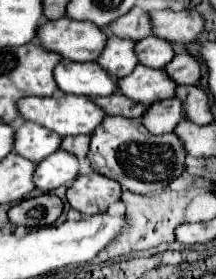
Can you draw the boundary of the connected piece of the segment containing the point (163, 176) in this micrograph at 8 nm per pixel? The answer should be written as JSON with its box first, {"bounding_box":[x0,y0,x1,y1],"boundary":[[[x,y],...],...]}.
{"bounding_box":[88,116,186,194],"boundary":[[[106,116],[104,122],[94,130],[88,158],[96,172],[116,180],[124,190],[134,194],[162,192],[186,170],[186,148],[176,134],[154,136],[146,130],[146,126],[142,126],[140,120],[122,116]]]}

